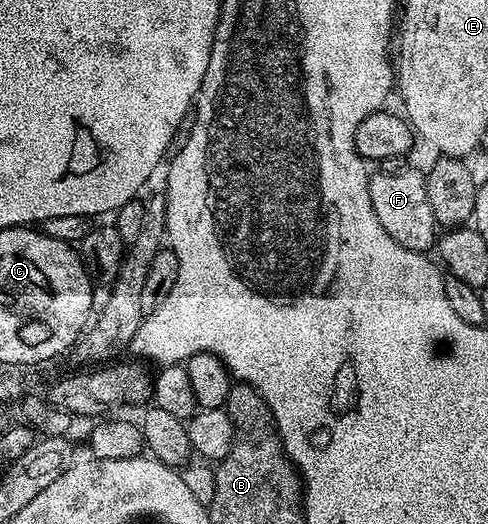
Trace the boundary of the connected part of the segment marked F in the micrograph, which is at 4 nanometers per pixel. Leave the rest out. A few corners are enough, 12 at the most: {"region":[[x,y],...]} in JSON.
{"region":[[374,174],[372,212],[404,248],[435,245],[426,175]]}

